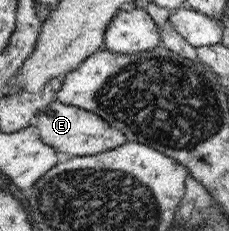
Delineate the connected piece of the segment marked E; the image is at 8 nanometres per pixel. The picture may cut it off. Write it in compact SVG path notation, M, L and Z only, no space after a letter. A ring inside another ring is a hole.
M58 100L52 101L36 118L36 129L40 139L43 139L43 142L50 145L54 151L66 153L72 157L97 155L128 143L127 136L123 132L118 128L112 128L106 120L95 115L95 112Z

